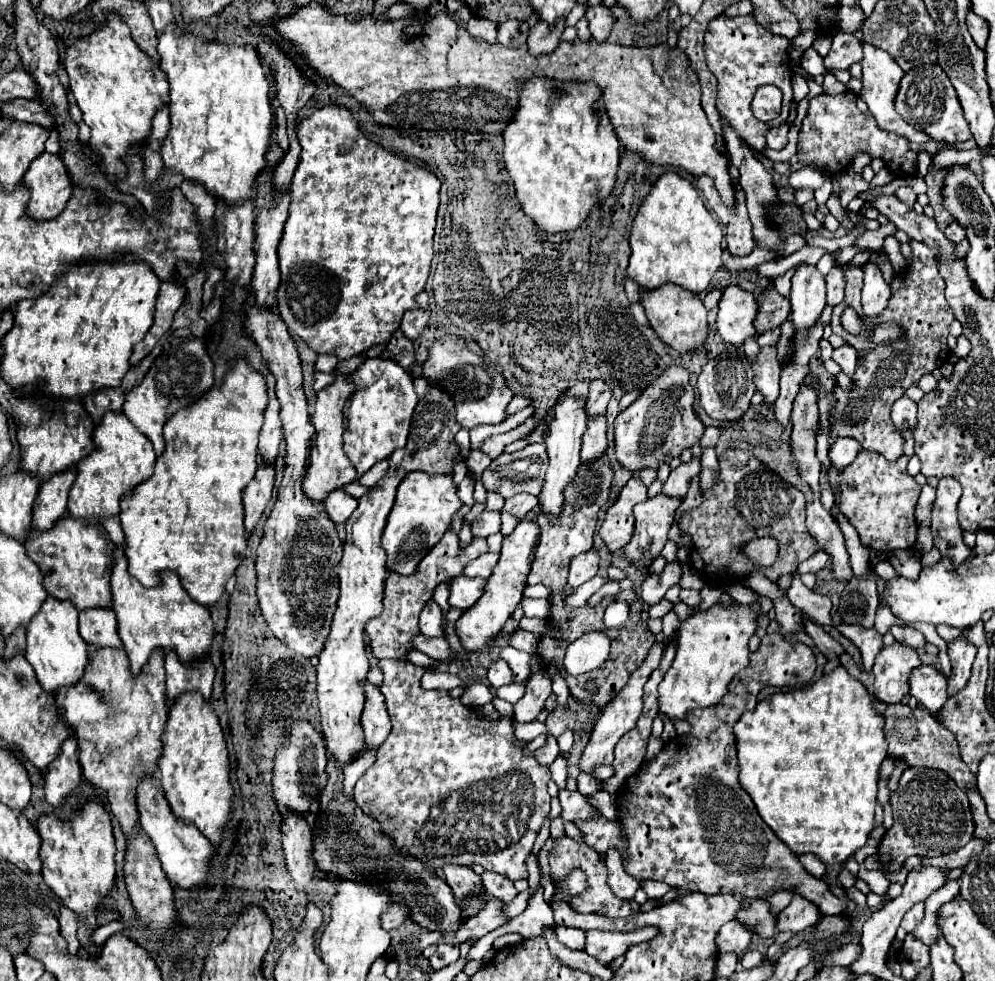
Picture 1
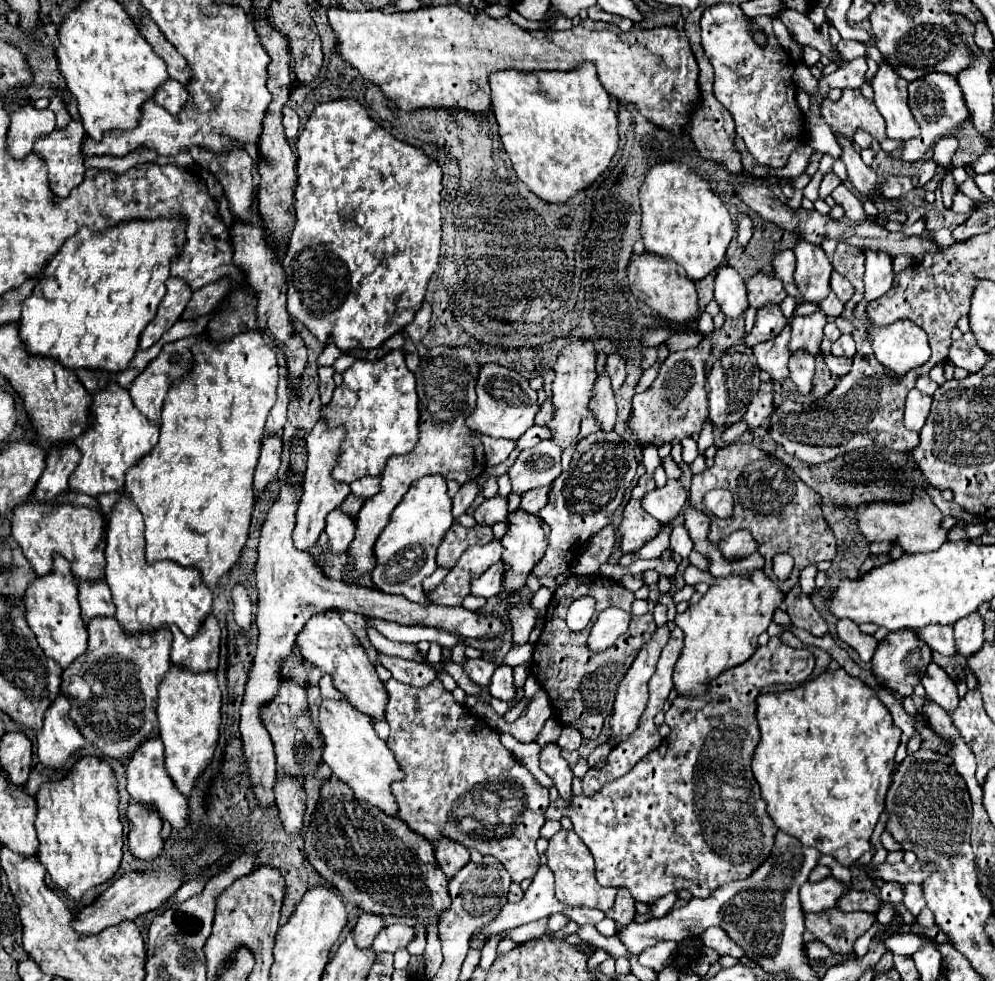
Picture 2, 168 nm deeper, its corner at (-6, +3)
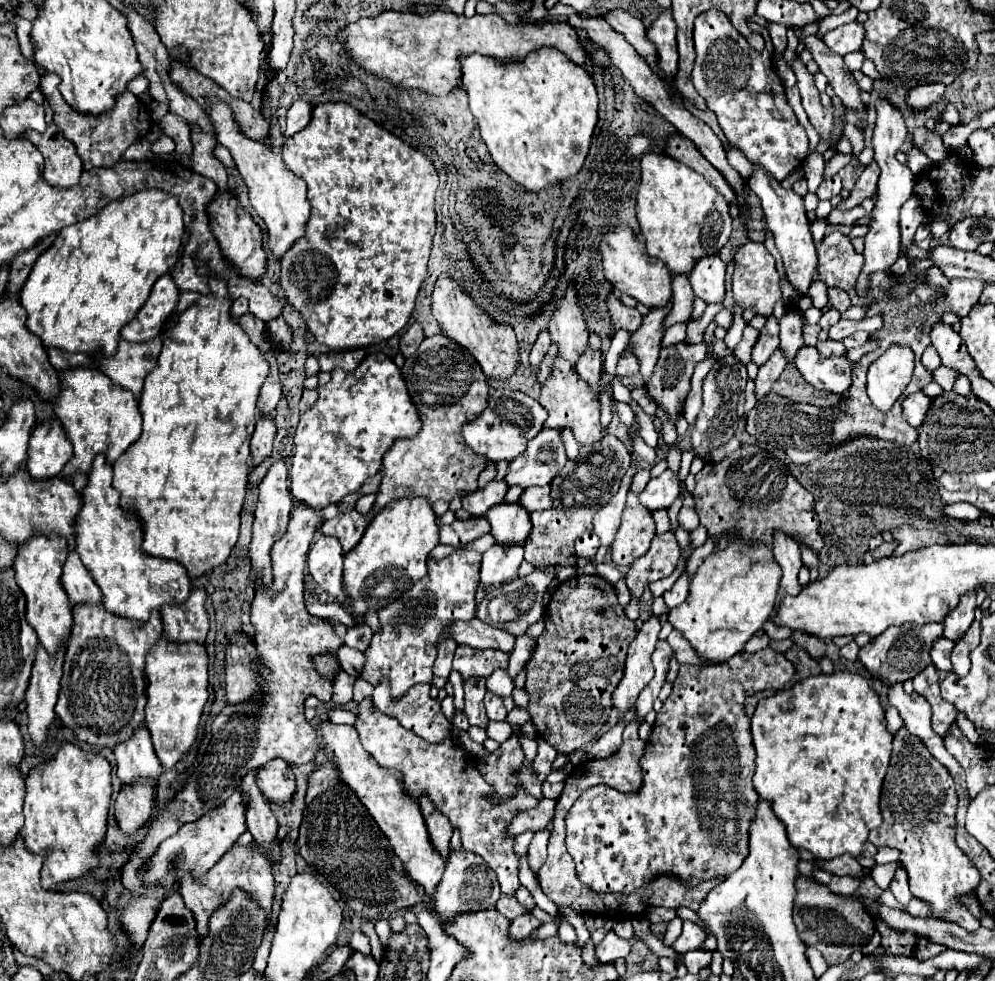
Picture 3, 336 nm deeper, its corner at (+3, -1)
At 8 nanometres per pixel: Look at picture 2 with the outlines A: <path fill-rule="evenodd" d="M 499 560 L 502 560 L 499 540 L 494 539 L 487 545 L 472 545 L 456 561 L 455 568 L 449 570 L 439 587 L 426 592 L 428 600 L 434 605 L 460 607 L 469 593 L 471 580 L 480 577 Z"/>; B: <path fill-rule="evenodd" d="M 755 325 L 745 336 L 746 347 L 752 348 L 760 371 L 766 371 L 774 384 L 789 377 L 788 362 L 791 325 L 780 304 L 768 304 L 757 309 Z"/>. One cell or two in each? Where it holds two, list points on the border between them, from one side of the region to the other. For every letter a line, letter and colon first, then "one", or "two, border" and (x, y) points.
A: one
B: two, border (787, 323), (775, 336), (751, 347)

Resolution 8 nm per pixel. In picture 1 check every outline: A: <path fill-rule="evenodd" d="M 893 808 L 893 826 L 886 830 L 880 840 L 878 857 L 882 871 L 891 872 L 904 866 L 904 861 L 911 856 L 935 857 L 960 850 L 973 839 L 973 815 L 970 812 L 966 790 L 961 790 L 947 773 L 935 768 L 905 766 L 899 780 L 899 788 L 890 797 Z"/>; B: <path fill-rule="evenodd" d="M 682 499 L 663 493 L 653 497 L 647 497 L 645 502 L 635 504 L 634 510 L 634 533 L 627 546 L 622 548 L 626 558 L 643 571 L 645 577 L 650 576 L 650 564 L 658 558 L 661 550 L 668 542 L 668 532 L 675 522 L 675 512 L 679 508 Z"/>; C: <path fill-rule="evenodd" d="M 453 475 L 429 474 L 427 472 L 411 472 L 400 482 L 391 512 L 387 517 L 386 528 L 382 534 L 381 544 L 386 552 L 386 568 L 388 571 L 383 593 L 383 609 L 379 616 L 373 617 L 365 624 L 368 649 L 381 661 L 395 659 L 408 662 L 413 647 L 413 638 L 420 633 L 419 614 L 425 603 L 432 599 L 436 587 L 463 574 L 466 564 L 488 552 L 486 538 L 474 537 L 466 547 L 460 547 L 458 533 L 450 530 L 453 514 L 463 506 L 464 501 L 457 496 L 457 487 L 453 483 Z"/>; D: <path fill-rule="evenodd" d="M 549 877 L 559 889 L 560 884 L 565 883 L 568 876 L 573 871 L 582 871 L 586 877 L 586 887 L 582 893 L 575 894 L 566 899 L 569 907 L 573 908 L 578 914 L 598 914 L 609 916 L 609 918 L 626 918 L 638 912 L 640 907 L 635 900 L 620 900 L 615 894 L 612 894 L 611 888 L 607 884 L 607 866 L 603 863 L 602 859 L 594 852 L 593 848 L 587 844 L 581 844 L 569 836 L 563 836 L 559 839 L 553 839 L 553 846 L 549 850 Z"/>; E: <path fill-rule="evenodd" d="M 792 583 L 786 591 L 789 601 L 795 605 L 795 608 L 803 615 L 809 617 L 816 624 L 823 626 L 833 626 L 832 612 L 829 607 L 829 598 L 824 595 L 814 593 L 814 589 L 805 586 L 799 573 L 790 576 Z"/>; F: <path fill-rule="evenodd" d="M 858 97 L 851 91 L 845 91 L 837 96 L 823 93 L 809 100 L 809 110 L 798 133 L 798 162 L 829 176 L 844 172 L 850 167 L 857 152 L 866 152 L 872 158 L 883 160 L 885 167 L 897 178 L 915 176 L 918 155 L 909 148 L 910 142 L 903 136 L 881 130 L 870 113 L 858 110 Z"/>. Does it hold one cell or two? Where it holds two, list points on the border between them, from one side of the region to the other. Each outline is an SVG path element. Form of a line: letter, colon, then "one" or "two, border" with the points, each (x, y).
A: one
B: one
C: two, border (449, 528), (425, 554), (414, 573), (410, 575), (400, 575), (394, 571), (388, 573)
D: one
E: one
F: one

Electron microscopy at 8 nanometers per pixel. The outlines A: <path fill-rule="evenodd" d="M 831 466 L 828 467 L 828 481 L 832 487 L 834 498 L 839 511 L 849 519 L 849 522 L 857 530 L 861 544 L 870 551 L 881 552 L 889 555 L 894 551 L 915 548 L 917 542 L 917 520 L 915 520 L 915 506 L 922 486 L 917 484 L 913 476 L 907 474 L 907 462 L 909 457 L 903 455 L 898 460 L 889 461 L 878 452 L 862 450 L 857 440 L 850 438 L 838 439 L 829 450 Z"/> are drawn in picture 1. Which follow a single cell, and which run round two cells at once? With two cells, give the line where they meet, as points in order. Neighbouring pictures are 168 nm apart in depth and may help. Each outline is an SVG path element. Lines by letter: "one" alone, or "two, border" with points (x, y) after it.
A: two, border (861, 449), (852, 462), (842, 470), (837, 470), (831, 466)

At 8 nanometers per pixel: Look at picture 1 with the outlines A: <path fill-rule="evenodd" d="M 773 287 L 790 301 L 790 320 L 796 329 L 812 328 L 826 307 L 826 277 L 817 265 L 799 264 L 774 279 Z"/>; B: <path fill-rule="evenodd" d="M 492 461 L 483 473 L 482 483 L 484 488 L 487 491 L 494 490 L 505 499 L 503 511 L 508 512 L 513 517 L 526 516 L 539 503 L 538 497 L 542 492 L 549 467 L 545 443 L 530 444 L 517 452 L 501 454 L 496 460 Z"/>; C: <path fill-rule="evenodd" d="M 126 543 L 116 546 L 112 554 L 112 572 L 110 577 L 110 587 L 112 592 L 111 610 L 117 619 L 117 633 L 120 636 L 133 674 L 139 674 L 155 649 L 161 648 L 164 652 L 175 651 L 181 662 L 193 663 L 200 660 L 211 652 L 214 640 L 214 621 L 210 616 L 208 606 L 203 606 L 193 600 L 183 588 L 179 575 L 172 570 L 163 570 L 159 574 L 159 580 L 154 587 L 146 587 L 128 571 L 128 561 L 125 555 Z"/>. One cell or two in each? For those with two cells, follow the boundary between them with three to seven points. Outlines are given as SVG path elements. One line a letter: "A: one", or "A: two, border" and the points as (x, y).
A: two, border (794, 269), (789, 281), (788, 298)
B: two, border (537, 497), (526, 492), (520, 492), (505, 499)
C: one

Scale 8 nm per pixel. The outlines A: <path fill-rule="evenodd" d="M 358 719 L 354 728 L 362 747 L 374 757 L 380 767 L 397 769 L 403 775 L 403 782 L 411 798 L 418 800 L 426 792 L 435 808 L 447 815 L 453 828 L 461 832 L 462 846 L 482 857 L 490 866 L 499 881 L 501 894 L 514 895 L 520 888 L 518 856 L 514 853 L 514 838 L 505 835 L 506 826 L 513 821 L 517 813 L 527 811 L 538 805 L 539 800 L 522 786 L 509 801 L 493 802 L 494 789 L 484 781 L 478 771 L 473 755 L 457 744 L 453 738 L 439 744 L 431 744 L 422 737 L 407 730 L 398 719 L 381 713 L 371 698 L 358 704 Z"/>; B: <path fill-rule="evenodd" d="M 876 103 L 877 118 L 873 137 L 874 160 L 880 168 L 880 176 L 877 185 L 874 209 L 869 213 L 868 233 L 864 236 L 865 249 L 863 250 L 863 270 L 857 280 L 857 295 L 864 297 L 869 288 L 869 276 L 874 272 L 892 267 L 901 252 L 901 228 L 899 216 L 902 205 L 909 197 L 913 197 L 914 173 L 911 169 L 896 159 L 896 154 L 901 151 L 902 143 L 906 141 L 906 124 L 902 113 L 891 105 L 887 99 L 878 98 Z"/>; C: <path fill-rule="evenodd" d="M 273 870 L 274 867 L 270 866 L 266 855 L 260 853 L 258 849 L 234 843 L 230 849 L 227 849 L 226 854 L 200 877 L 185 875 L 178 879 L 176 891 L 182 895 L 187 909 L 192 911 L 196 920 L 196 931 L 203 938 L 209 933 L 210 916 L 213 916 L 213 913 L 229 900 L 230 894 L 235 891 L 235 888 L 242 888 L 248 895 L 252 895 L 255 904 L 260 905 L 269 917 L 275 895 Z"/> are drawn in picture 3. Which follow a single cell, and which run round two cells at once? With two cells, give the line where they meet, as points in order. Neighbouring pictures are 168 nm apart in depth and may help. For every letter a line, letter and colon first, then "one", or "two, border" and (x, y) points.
A: one
B: one
C: one

